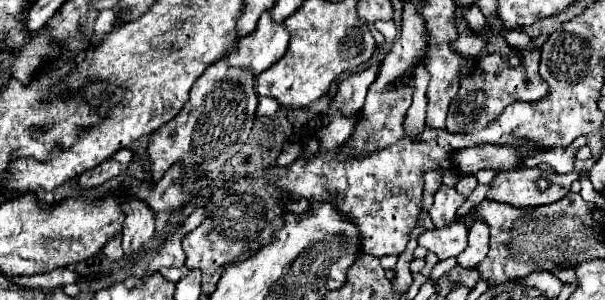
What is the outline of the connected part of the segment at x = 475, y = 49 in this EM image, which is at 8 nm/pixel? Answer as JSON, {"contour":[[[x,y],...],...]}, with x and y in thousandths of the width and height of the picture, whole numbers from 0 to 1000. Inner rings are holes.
{"contour":[[[757,57],[754,77],[757,77],[757,130],[747,143],[747,157],[750,157],[764,190],[774,190],[774,183],[790,190],[793,170],[797,170],[797,157],[803,150],[800,123],[797,123],[793,110],[777,110],[777,103],[770,97],[764,57]]]}

